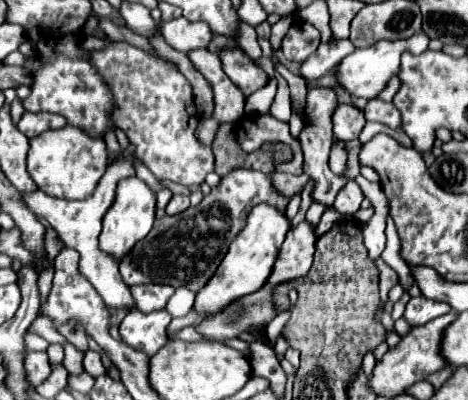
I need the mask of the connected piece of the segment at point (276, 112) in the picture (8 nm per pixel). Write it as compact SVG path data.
M275 72L275 78L278 81L278 89L276 98L274 98L272 106L270 106L270 114L274 118L280 118L282 122L288 122L290 116L292 116L292 110L290 110L290 88L288 88L288 82L278 72Z

